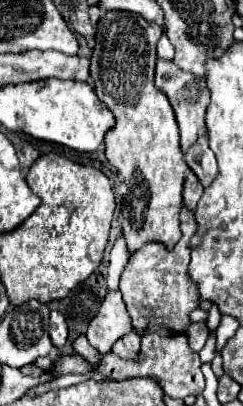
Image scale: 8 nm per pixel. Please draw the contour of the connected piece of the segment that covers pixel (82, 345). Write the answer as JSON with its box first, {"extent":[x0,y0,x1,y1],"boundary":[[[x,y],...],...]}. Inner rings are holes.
{"extent":[72,336,98,362],"boundary":[[[78,336],[78,338],[74,340],[72,348],[74,348],[74,352],[76,352],[76,354],[84,356],[88,362],[94,362],[94,360],[98,360],[98,352],[96,352],[96,350],[90,346],[90,342],[88,342],[84,336]]]}

